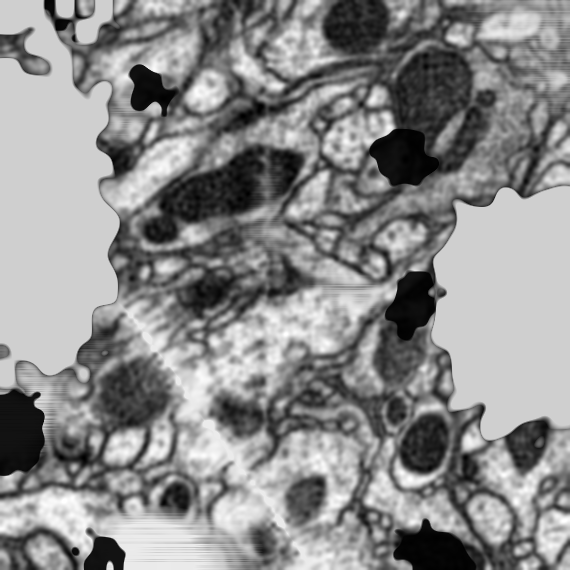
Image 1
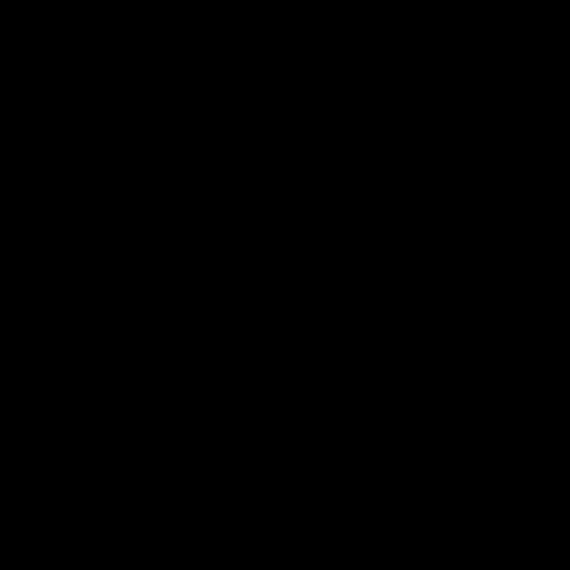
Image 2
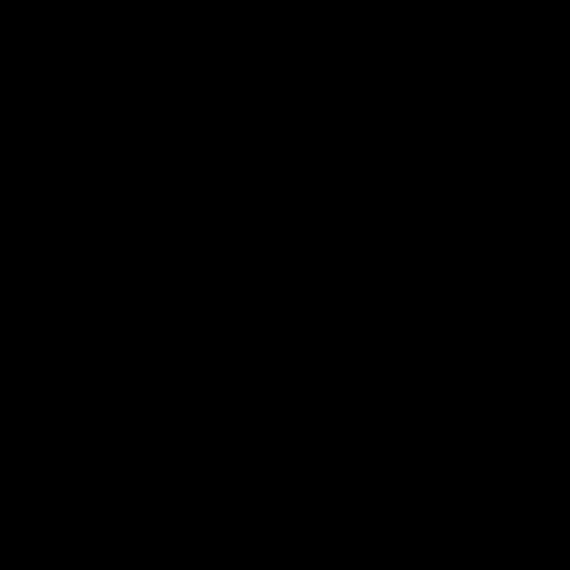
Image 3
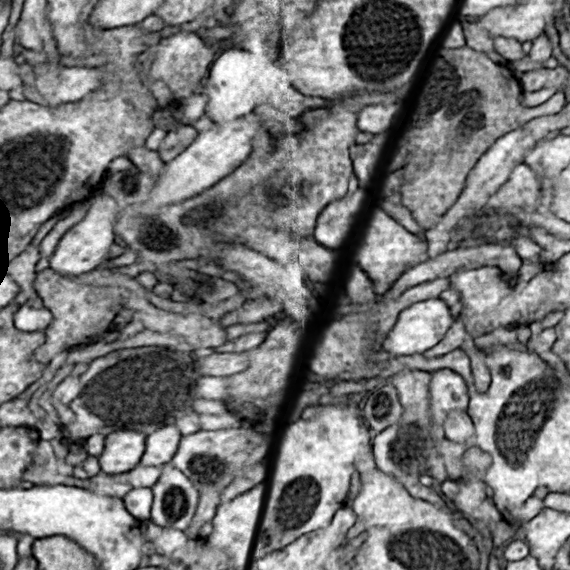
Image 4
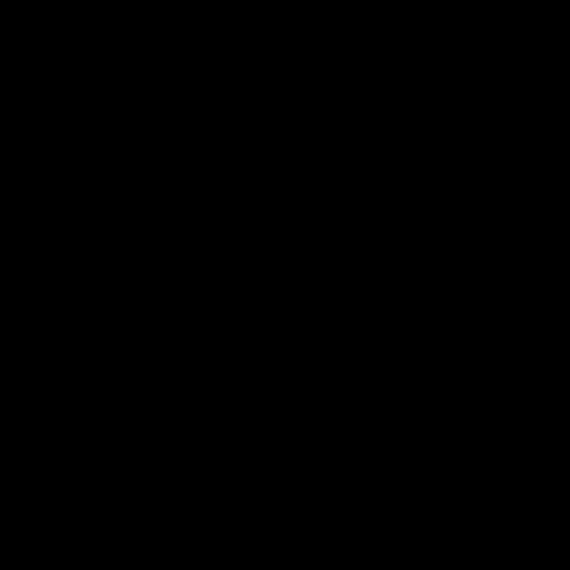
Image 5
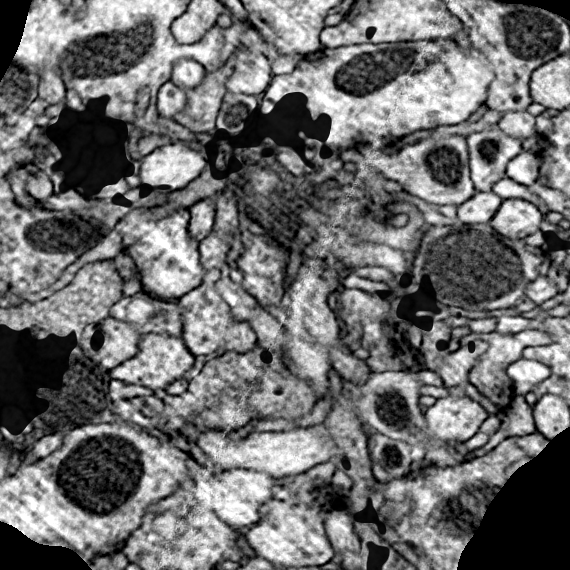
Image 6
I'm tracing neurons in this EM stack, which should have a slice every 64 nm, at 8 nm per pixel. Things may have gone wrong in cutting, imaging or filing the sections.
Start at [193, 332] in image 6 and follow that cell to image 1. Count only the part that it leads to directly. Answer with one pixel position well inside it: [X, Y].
[310, 200]

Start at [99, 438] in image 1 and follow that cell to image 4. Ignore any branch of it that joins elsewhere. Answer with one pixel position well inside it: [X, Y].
[93, 446]

